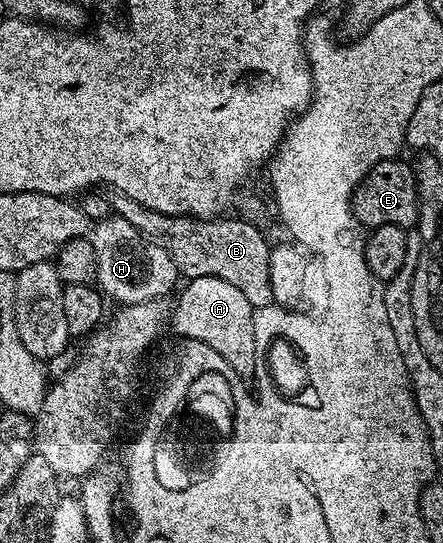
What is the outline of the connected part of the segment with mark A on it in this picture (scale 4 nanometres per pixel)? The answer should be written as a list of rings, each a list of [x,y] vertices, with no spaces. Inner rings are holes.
[[[199,277],[185,283],[177,305],[172,308],[170,328],[183,339],[204,342],[225,361],[232,371],[250,380],[255,371],[256,310],[234,285],[217,277]]]

